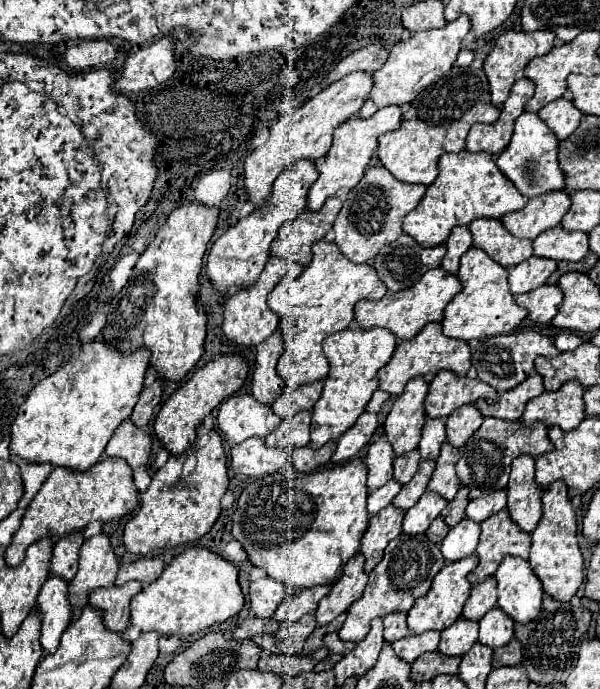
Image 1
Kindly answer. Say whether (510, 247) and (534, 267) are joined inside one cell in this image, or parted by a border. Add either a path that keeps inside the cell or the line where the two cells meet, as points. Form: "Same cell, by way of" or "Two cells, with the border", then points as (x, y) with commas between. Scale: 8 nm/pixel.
Two cells, with the border (508, 269), (514, 268), (515, 266), (517, 266), (517, 264), (524, 262), (527, 258), (530, 258), (533, 255)

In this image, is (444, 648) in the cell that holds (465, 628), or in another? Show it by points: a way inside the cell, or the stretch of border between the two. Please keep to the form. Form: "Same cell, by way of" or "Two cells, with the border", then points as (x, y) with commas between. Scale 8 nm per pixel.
Same cell, by way of (453, 640), (448, 651)

